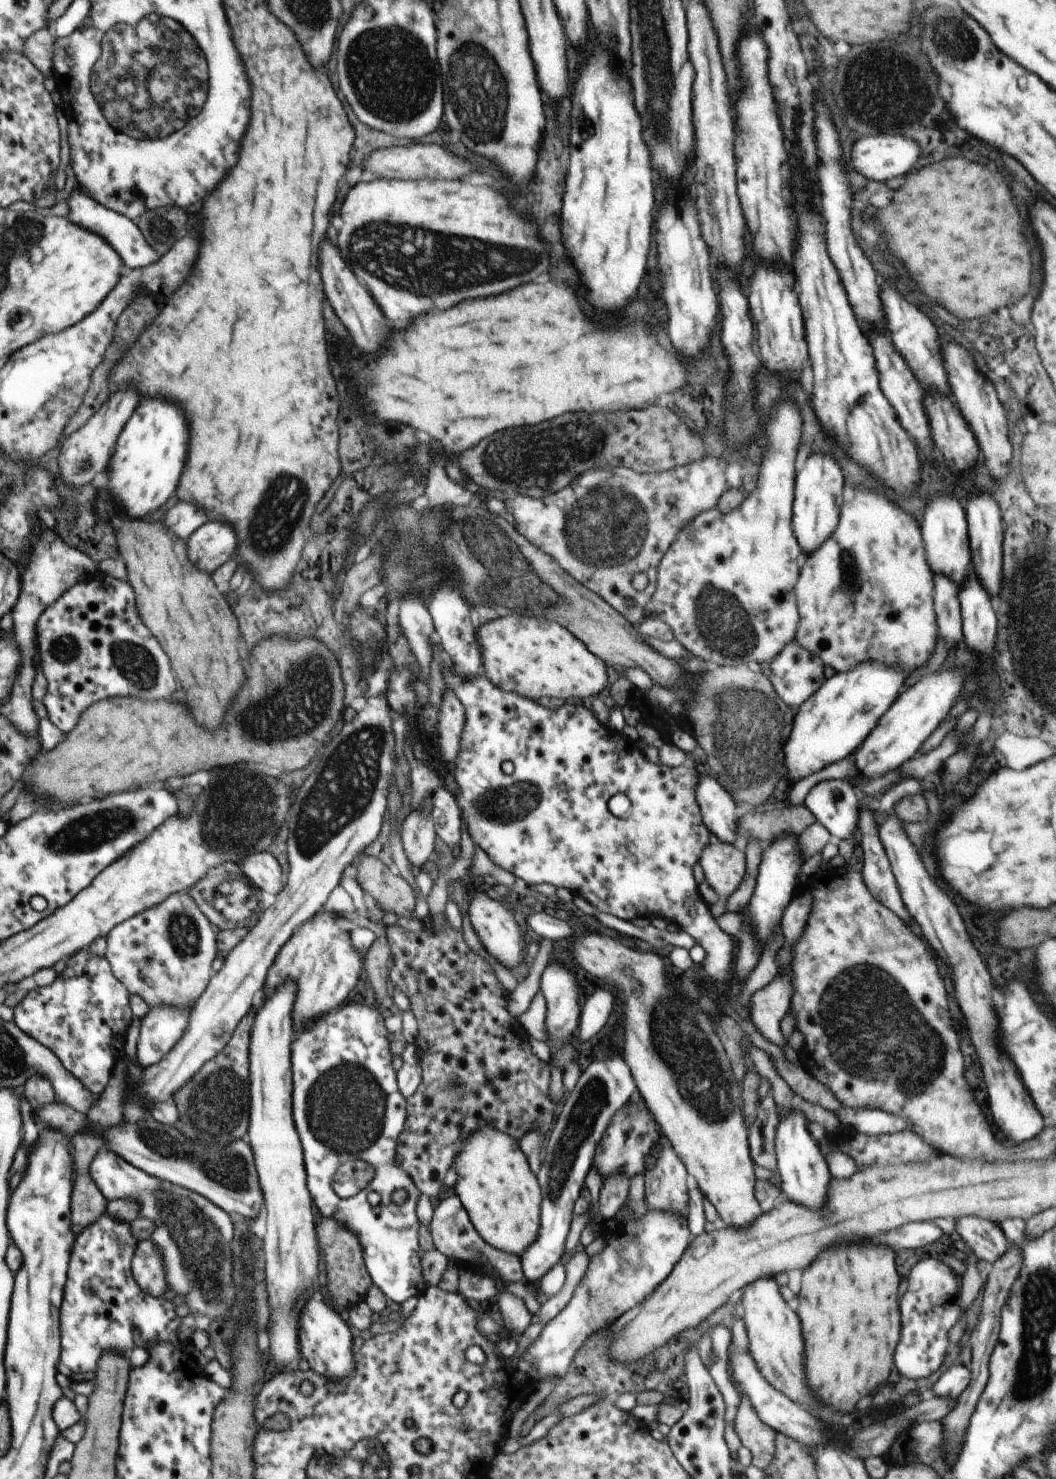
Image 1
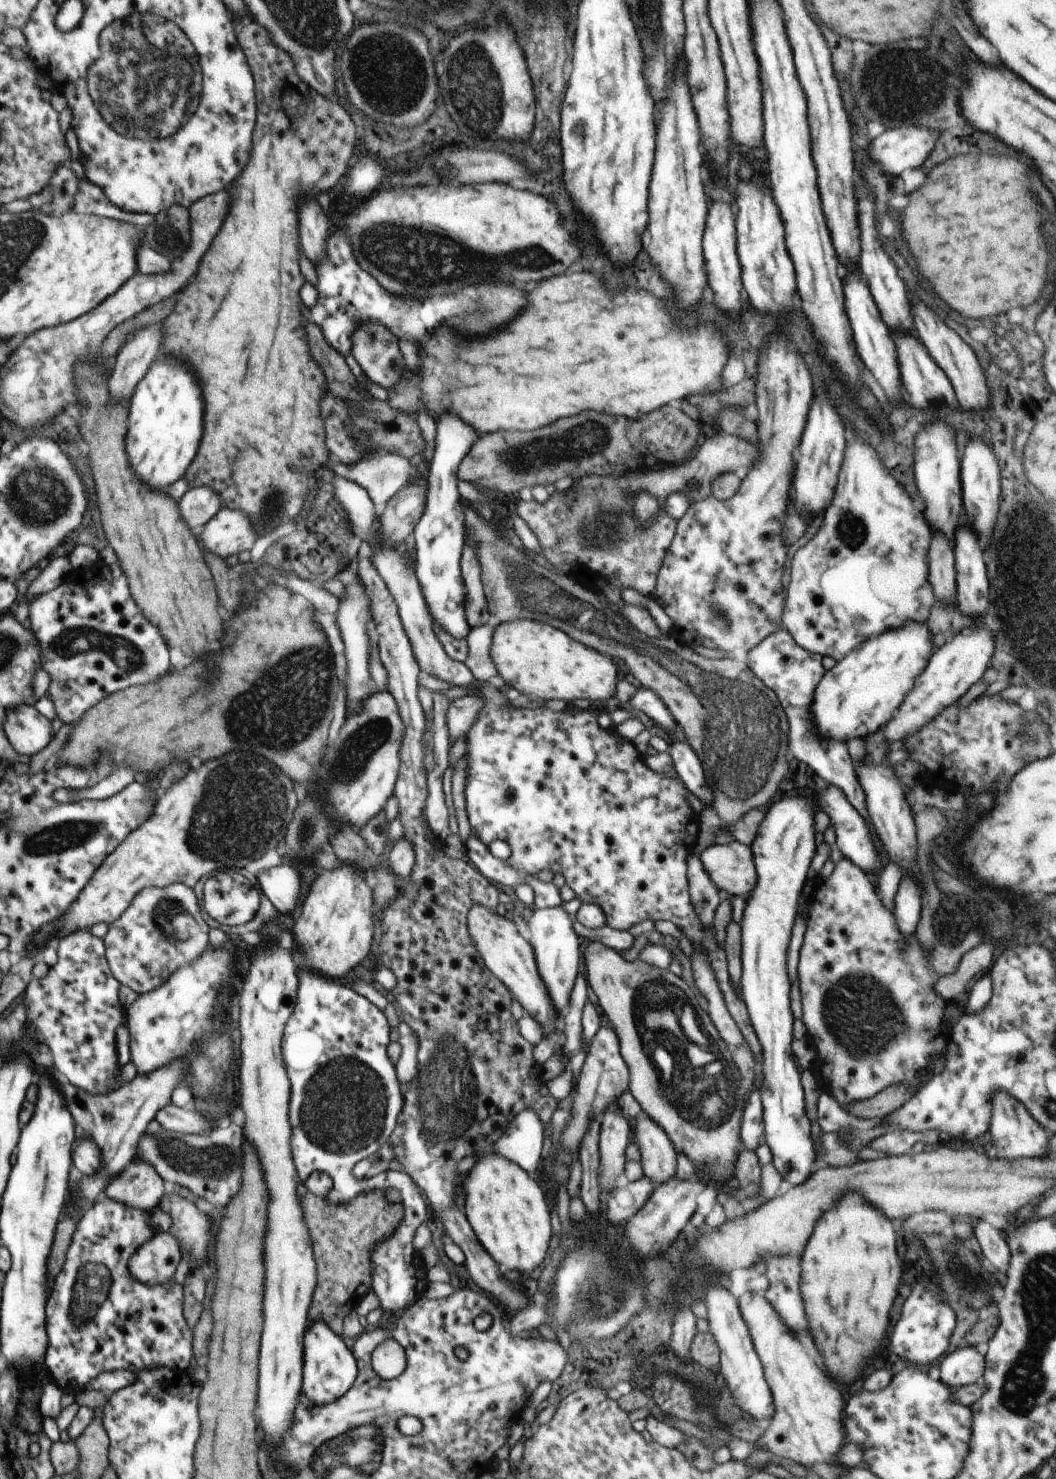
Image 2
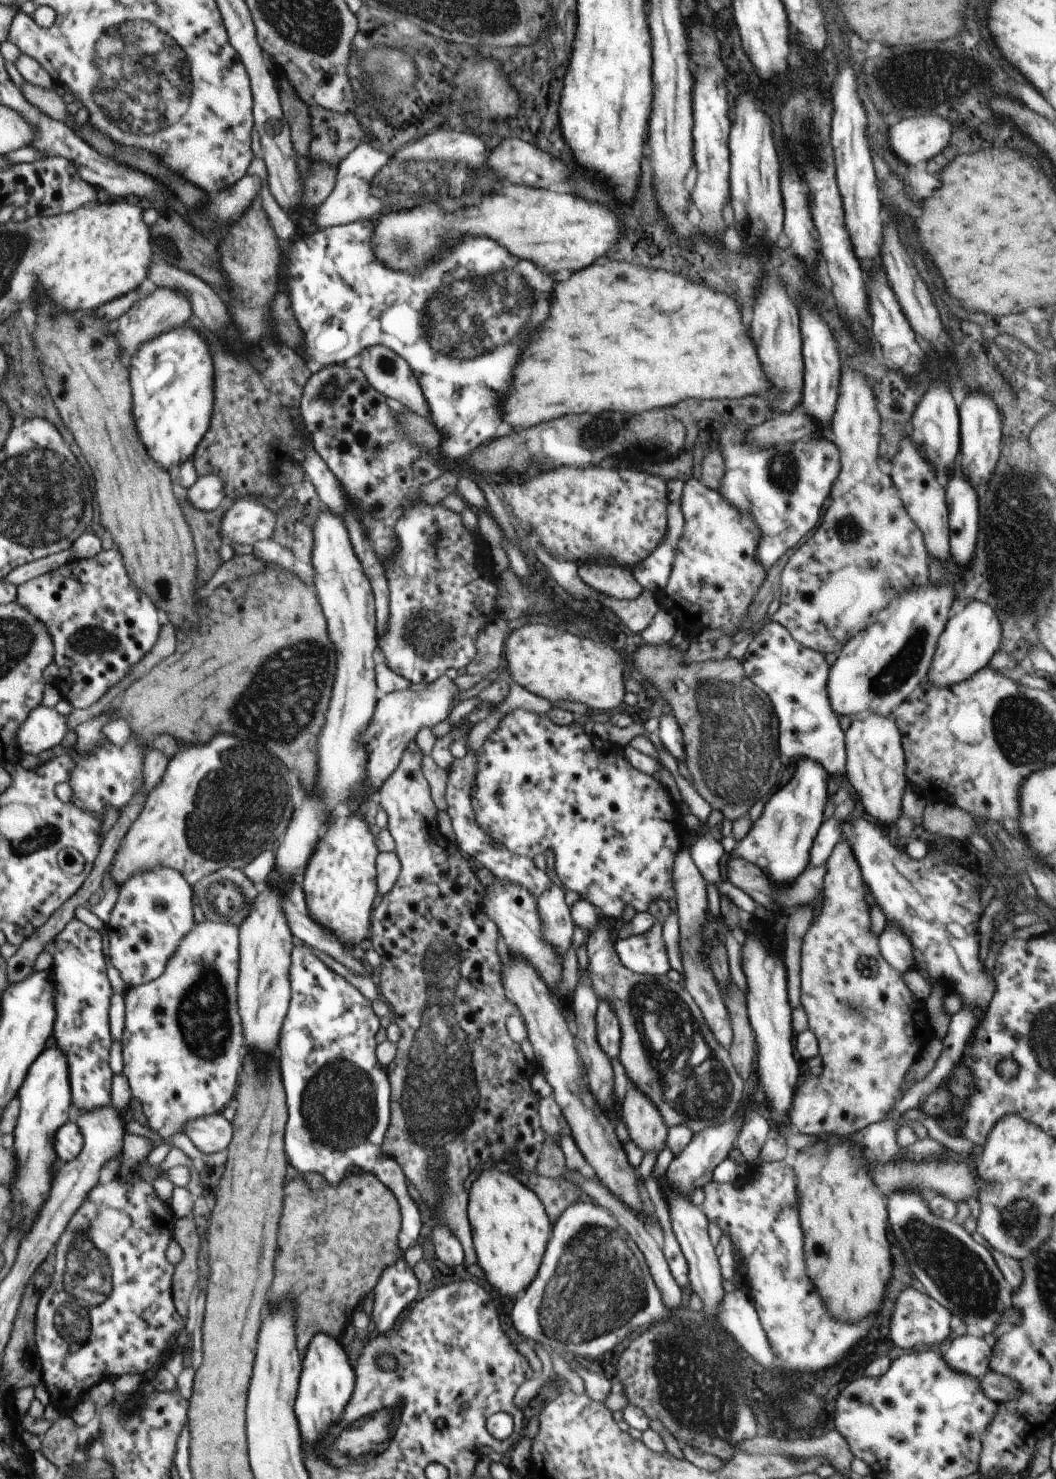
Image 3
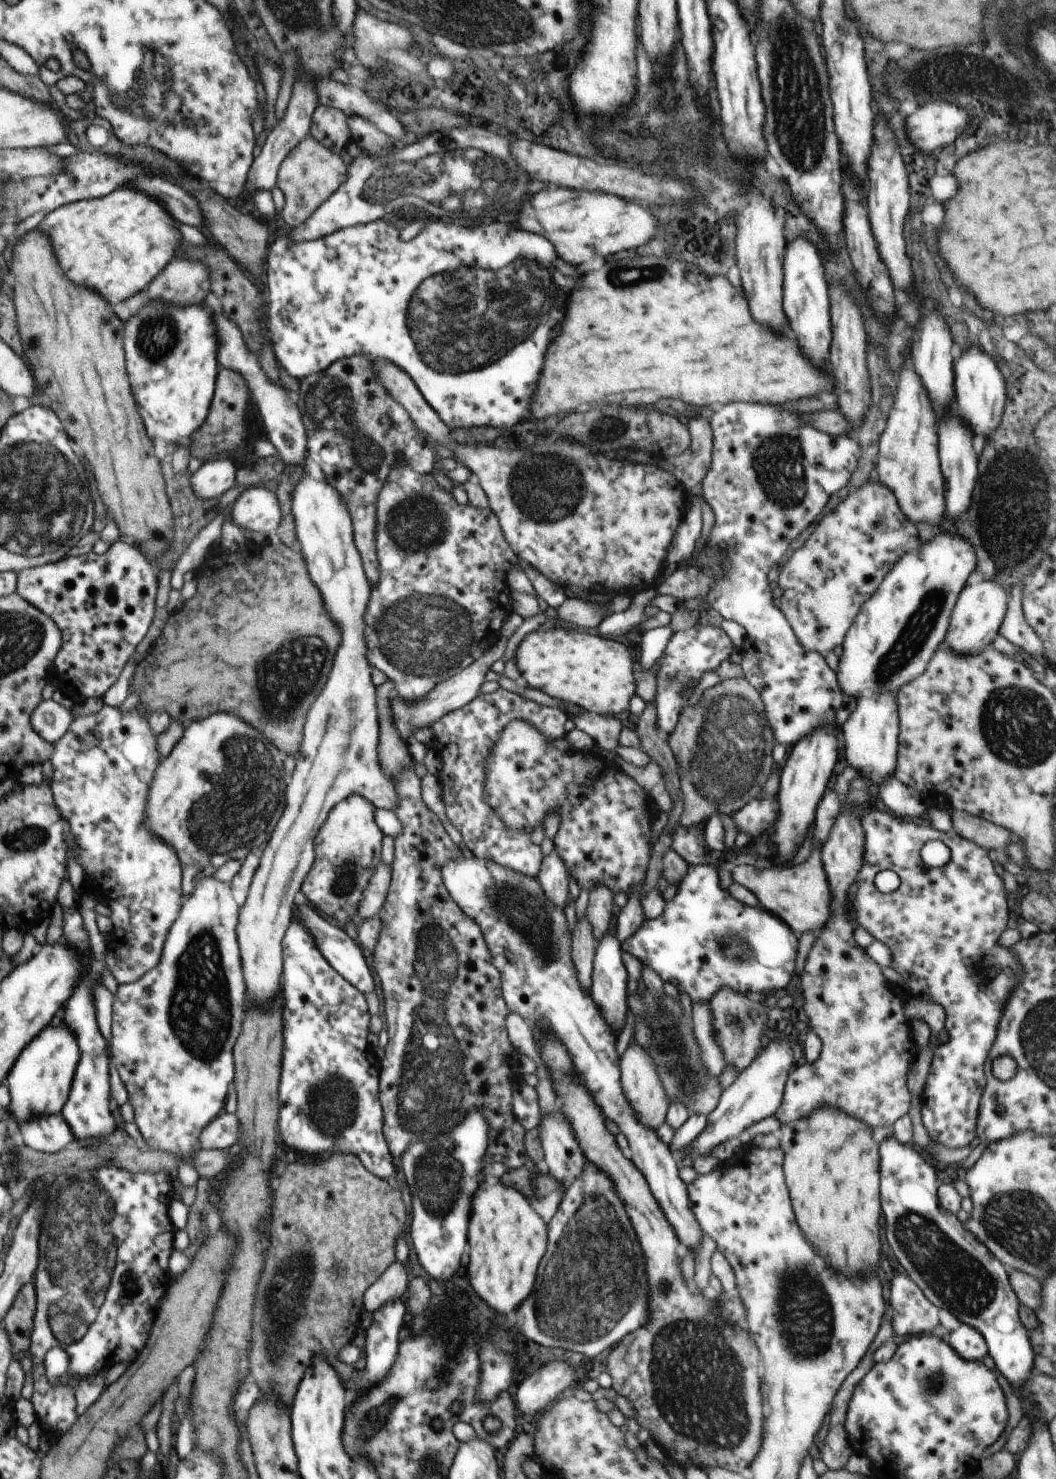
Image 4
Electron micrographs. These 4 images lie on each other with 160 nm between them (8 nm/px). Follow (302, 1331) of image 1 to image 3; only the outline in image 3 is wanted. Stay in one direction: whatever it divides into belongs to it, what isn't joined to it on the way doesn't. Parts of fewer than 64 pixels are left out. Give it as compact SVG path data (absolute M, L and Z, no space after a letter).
M318 1333L309 1342L301 1362L301 1375L295 1400L295 1413L298 1419L302 1442L314 1452L315 1444L326 1444L324 1436L327 1430L334 1428L342 1411L350 1400L355 1387L355 1372L350 1364L349 1356L338 1339L329 1334Z

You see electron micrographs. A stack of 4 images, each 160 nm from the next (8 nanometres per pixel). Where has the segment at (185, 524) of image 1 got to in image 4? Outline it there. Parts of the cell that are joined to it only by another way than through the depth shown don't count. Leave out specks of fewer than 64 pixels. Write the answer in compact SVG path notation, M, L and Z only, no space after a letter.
M230 459L206 461L191 476L191 487L196 496L206 501L222 496L237 482L237 466Z

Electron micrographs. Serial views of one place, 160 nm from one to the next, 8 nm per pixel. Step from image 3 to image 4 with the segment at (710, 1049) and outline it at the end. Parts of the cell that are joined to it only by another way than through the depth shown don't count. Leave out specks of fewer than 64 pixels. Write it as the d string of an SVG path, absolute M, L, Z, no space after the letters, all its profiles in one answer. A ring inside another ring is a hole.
M602 885L590 891L585 918L590 923L597 944L610 930L612 915L617 911L614 895L608 887ZM646 989L644 994L638 991L629 994L627 1003L635 1018L631 1042L640 1045L655 1064L669 1106L670 1103L680 1103L686 1106L690 1115L708 1116L718 1106L723 1089L718 1077L712 1076L701 1061L701 1048L693 1033L693 1019L684 1016L680 1000L666 993L658 998Z

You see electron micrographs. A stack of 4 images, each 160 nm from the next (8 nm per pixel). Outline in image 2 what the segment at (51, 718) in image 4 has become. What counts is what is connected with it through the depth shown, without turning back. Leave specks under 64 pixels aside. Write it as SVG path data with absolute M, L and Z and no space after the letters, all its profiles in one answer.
M22 703L6 713L2 726L13 749L18 754L32 756L52 740L52 726L35 705Z

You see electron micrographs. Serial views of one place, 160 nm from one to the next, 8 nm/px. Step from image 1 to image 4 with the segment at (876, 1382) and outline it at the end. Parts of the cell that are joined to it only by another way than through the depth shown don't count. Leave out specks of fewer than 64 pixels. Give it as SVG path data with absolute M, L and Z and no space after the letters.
M819 1107L810 1116L783 1124L779 1132L779 1148L783 1150L783 1171L793 1211L804 1237L812 1248L828 1258L828 1264L840 1274L862 1274L876 1270L880 1260L880 1166L879 1145L872 1129L858 1119L833 1107Z

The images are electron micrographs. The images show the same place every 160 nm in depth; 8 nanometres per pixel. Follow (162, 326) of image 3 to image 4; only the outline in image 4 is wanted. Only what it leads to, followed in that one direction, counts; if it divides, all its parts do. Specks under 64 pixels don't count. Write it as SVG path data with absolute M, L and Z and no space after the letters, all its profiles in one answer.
M174 257L159 273L156 278L138 294L119 302L116 305L116 314L124 324L132 318L140 309L152 301L162 301L177 307L189 307L194 304L202 304L208 293L211 292L209 270L204 263L192 259Z

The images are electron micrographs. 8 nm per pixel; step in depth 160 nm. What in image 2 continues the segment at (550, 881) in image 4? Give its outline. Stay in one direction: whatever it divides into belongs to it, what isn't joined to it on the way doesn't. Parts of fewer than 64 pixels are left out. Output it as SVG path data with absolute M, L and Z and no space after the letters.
M554 907L547 909L536 909L533 911L533 916L528 922L528 928L530 929L529 943L535 952L535 959L537 962L537 969L540 973L541 979L547 986L550 1000L558 1011L561 1017L560 1011L564 1011L569 1006L571 994L578 978L578 966L580 966L580 942L578 941L578 935L575 933L573 927L573 916L564 912L562 907Z

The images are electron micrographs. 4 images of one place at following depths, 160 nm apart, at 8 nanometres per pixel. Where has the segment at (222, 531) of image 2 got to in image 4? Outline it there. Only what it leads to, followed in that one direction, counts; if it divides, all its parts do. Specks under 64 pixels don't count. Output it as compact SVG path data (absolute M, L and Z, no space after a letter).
M264 486L246 488L232 506L233 524L243 530L274 536L282 515L279 500Z

